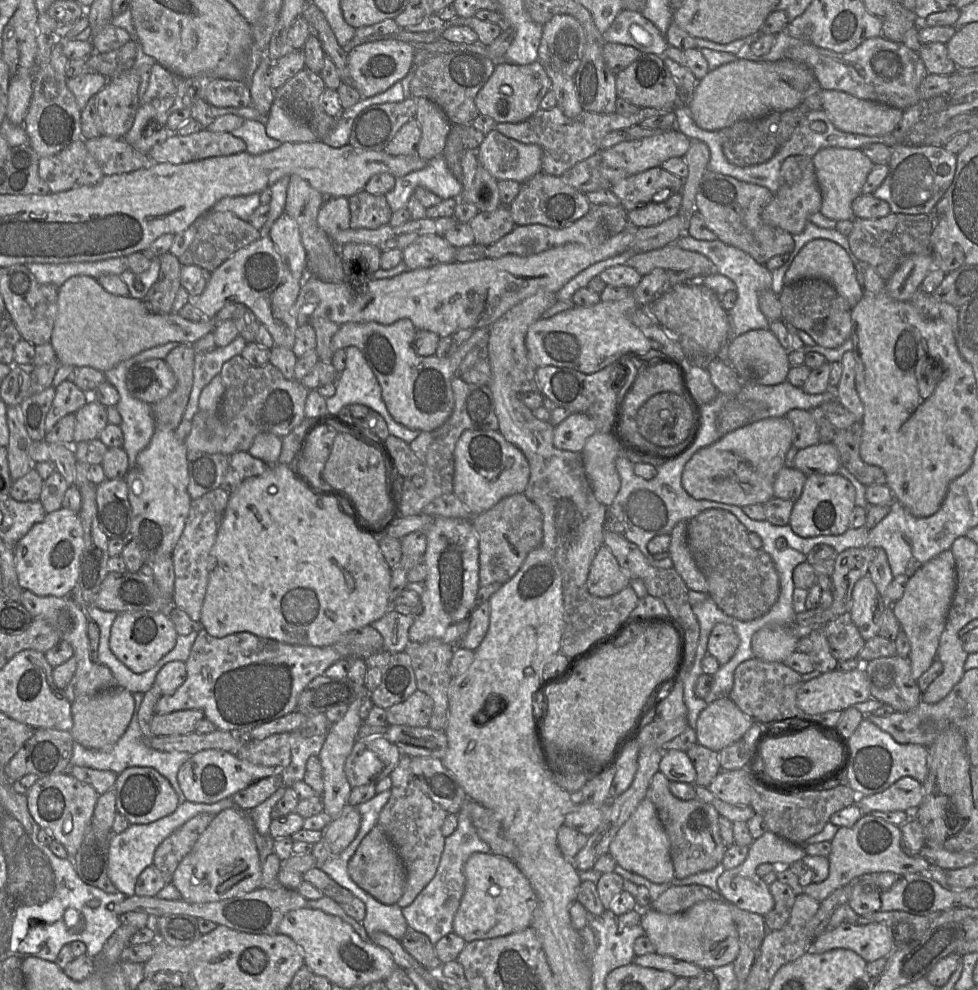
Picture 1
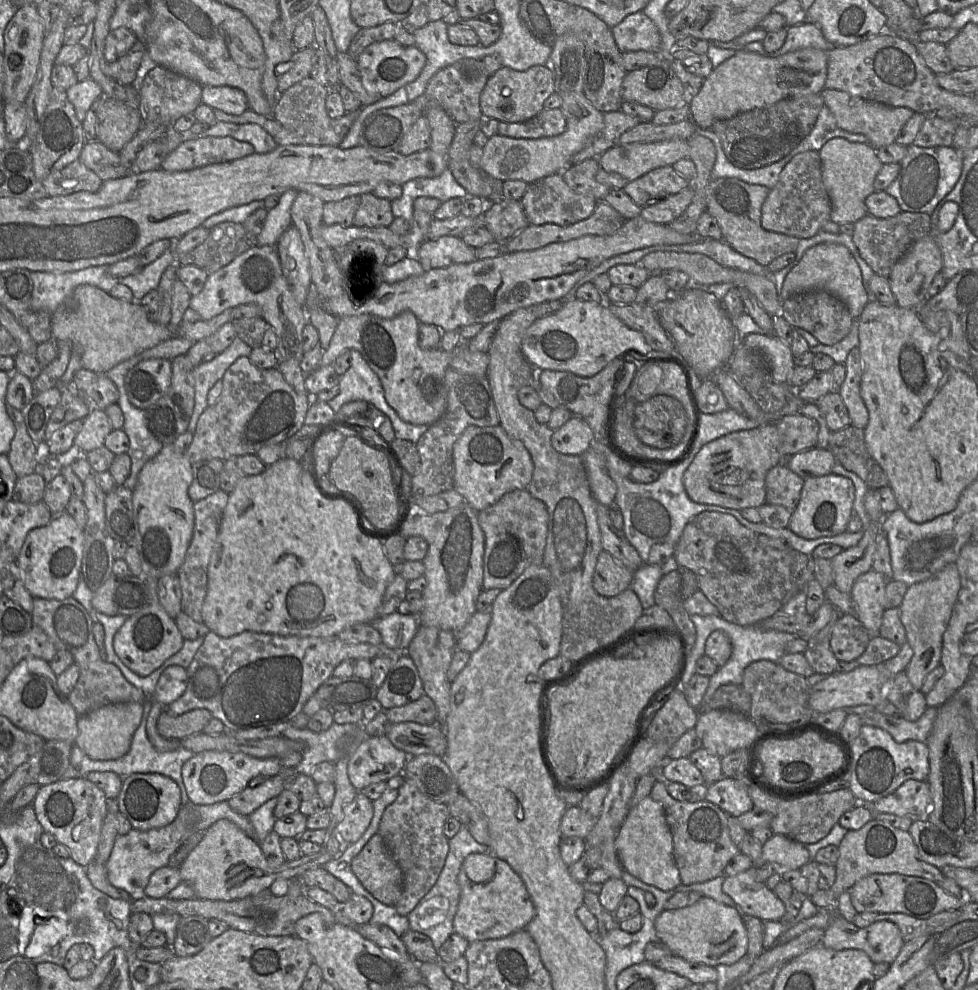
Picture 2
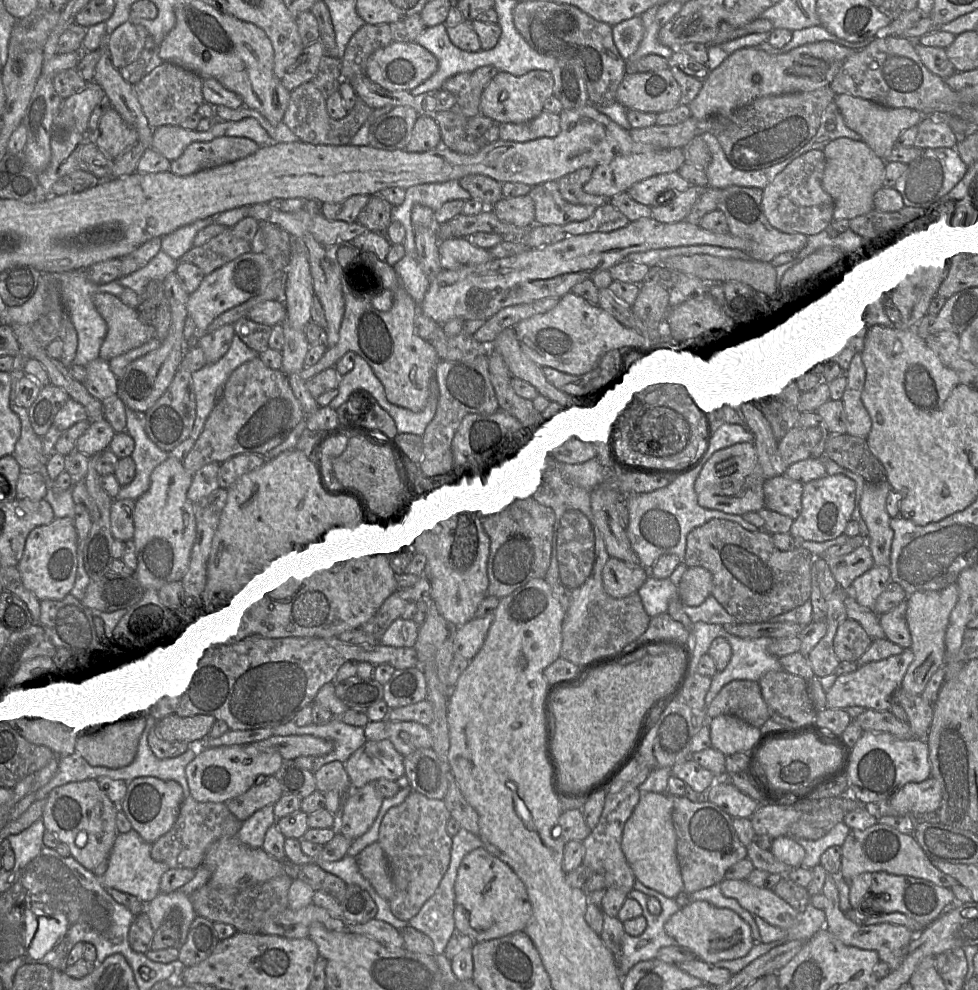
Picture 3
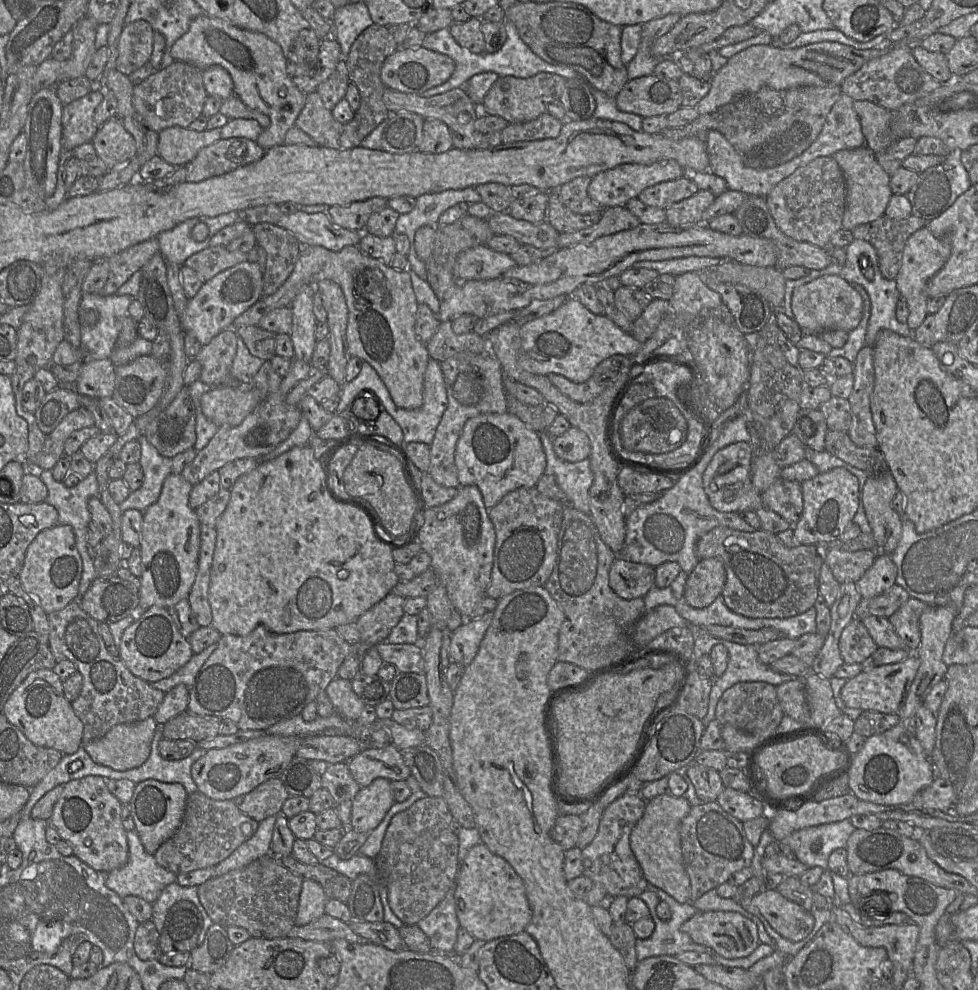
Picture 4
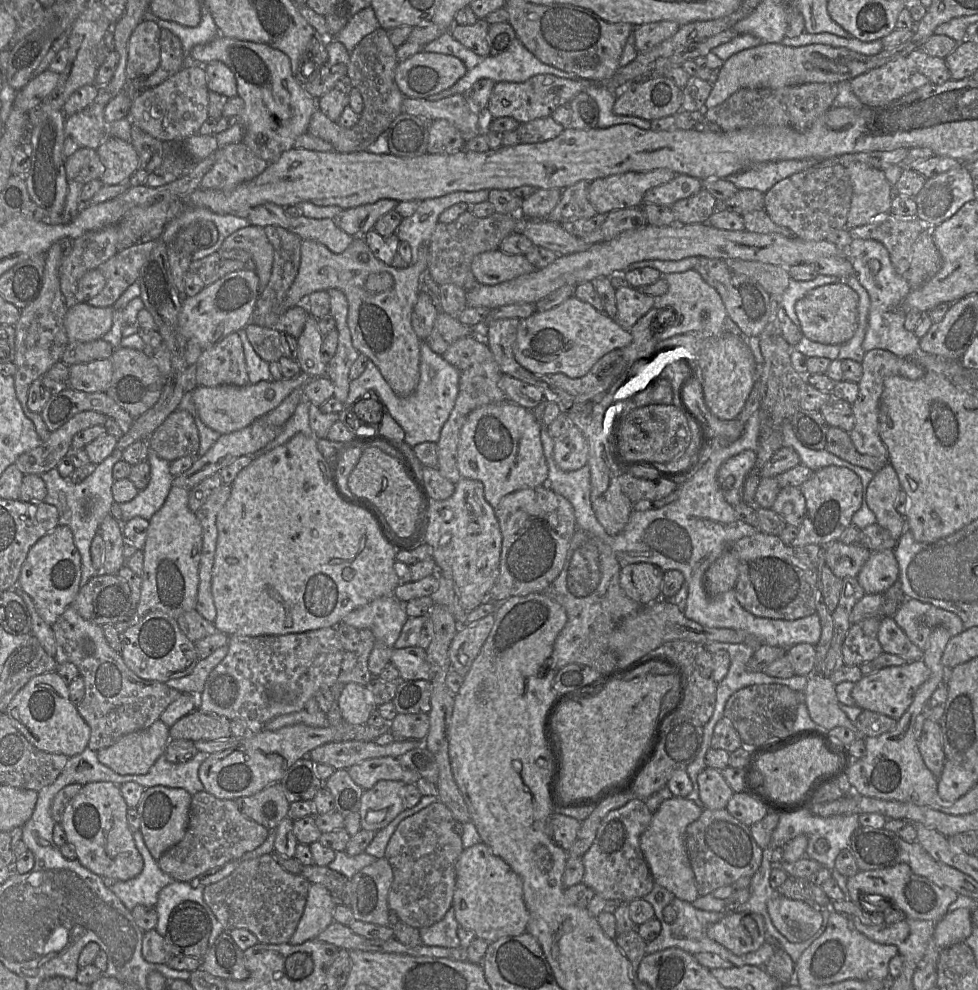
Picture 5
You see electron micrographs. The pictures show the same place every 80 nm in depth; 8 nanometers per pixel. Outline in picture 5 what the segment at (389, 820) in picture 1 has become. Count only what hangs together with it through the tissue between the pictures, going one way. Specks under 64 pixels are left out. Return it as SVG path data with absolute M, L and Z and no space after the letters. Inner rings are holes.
M441 801L431 803L403 819L387 844L384 858L393 871L388 905L409 926L429 927L442 920L452 907L456 863L464 850L461 836L454 831L455 821Z

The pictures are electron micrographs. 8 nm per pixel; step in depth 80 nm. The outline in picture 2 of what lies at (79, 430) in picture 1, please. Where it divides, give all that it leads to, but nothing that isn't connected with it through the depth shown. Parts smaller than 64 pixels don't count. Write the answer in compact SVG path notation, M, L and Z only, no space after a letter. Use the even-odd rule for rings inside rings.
M92 407L82 420L82 427L74 439L74 446L87 453L104 446L107 435L112 431L110 420L104 409Z

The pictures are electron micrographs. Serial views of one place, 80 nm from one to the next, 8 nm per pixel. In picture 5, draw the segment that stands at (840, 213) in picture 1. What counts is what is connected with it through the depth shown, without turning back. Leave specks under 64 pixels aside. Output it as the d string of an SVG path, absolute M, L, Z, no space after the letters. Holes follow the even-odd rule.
M852 162L846 168L853 187L846 228L869 224L890 213L895 191L884 171L861 162Z

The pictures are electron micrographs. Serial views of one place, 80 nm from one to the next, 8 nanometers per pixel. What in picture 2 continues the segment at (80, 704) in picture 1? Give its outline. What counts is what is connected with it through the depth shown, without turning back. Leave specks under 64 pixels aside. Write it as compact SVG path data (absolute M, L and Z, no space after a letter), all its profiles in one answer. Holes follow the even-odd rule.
M129 702L103 706L78 717L78 735L74 744L93 760L121 758L129 751L133 735L139 728L142 717L142 703Z

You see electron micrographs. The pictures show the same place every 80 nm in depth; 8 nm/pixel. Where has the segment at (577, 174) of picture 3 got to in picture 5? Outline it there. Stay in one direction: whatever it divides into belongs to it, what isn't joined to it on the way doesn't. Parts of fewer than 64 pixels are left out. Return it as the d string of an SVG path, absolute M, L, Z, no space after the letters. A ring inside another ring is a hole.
M579 181L562 190L560 201L548 220L563 224L577 219L588 219L599 214L588 199L591 182Z

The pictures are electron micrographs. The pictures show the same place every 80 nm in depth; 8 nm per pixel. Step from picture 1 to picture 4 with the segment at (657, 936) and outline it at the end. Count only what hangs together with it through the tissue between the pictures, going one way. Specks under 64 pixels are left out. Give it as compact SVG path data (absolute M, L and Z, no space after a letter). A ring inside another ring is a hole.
M733 911L698 912L682 924L681 931L688 934L695 943L707 946L728 959L749 956L761 943L756 924Z

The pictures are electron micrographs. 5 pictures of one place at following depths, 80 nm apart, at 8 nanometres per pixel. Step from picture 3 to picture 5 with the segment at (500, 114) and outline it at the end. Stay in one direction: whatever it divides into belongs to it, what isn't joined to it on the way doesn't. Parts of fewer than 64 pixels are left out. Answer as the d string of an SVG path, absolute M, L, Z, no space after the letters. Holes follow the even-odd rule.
M539 74L522 83L498 82L491 92L486 116L491 119L512 117L521 124L548 117L580 92L586 92L591 83L593 82L586 79L567 79L552 74Z

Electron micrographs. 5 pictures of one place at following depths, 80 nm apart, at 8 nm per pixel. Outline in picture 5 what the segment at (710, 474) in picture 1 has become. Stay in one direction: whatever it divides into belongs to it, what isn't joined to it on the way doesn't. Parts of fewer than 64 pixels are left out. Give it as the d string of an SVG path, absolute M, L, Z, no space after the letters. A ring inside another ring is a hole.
M742 451L724 462L717 472L723 496L733 507L743 501L744 481L755 465L756 458L756 451Z

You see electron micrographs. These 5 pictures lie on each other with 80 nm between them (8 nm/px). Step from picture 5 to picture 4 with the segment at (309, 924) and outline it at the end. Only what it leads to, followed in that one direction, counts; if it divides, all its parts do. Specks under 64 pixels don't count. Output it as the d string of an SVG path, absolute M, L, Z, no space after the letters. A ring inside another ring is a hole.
M303 879L295 925L303 926L321 917L328 899L319 883Z

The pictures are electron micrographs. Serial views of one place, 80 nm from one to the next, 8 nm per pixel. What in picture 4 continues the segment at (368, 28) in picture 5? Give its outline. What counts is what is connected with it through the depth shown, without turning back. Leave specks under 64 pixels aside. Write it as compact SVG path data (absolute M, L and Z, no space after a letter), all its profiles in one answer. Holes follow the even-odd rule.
M363 1L335 9L332 38L339 43L344 61L358 35L373 23Z

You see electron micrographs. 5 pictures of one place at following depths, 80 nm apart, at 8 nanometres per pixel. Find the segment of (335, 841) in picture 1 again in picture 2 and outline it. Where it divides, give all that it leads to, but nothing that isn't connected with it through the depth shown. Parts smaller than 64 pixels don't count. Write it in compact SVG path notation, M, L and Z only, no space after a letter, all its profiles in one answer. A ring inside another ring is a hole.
M357 791L355 798L344 809L344 817L336 826L338 838L344 845L356 842L368 828L374 814L373 801L364 795L361 791Z

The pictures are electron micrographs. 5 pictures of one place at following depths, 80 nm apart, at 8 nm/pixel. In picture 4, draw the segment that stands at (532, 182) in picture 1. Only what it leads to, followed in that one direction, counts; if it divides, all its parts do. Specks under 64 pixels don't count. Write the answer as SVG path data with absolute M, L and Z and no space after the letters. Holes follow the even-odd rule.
M558 190L548 191L549 203L546 221L558 233L569 233L589 228L597 224L602 218L602 212L591 214L577 214L569 210L561 201Z

